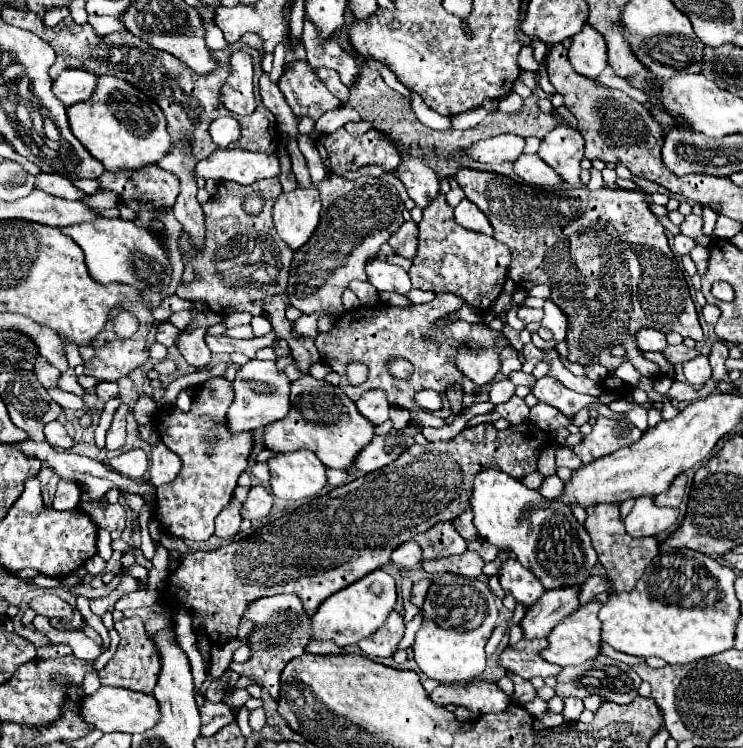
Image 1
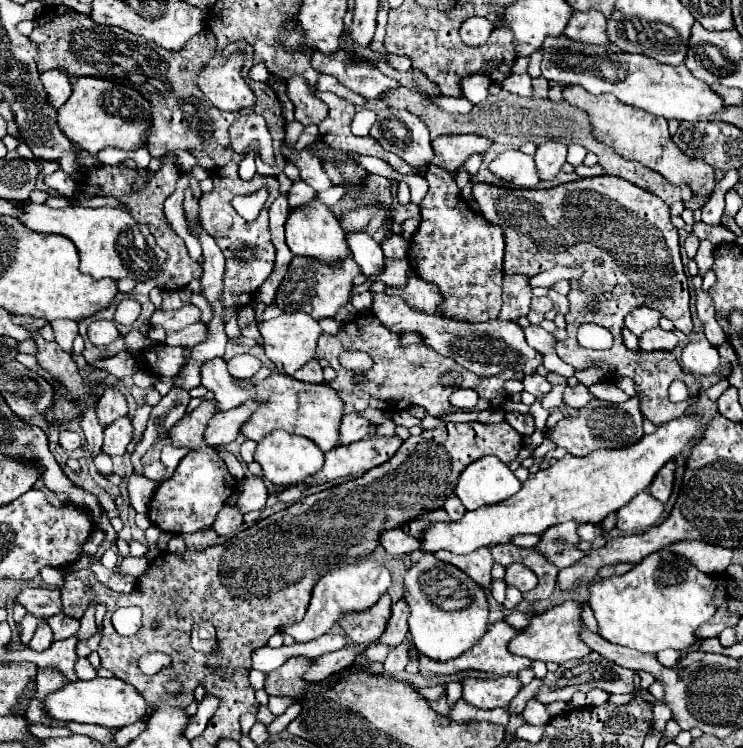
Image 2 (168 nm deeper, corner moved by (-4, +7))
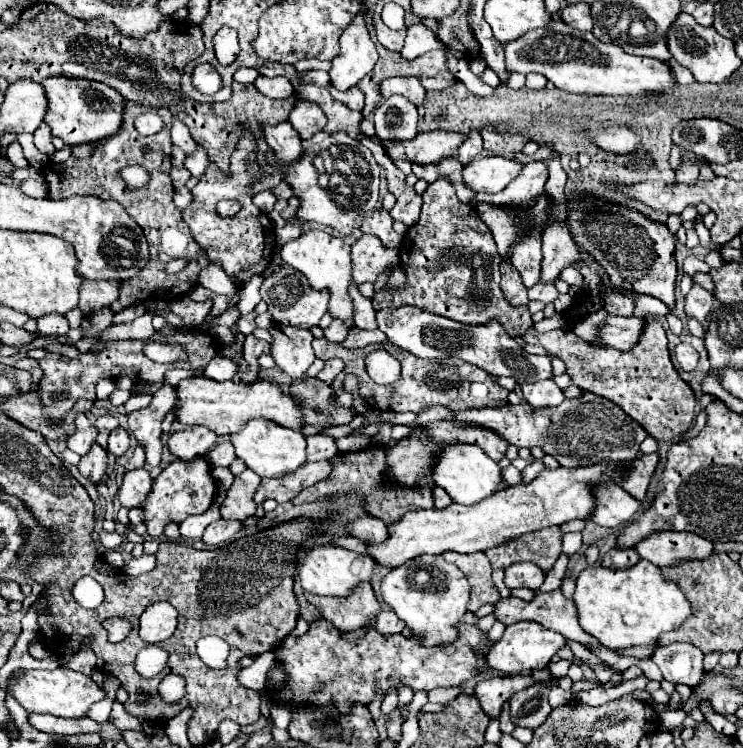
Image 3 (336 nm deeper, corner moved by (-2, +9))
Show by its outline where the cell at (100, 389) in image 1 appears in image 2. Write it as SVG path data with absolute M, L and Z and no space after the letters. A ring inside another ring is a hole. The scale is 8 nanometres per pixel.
M106 387L102 397L98 399L96 413L98 413L98 421L102 427L106 427L108 423L112 423L118 417L124 417L128 413L128 403L126 403L124 393L118 389Z

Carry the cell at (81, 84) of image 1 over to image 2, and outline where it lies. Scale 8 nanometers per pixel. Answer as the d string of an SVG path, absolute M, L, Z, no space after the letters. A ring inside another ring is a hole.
M46 71L40 75L40 81L48 93L48 99L52 107L62 107L72 93L72 83L70 75L64 75L64 71Z

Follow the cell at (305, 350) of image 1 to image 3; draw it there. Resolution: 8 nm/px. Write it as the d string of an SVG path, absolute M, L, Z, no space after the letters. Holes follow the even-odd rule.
M320 379L292 381L288 393L302 401L302 417L308 425L348 425L354 417L354 409L338 409L334 405L334 389Z

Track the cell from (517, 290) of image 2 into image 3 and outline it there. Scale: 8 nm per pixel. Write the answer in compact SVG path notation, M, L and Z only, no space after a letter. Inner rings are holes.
M502 261L500 263L500 273L502 273L502 291L506 295L506 299L510 301L510 305L528 305L528 295L526 295L526 287L522 285L522 279L520 279L520 273L508 263L508 261Z

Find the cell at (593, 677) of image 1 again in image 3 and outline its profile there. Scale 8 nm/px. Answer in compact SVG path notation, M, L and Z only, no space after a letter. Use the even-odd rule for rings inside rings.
M546 681L546 683L536 683L524 691L514 693L510 697L510 719L516 727L526 727L526 729L538 729L550 715L552 707L546 703L550 685L558 685L558 681Z

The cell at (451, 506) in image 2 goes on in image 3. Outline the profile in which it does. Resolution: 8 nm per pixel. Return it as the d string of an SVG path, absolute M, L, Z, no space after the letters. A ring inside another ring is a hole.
M434 487L432 489L432 497L434 497L434 507L438 507L438 509L448 507L452 503L452 499L448 497L448 493L442 487Z

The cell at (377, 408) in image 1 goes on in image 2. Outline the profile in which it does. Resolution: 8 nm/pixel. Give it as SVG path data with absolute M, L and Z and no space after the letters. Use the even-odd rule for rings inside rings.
M362 413L346 415L340 425L340 443L348 445L354 441L360 441L370 435L370 429L372 429L372 423L366 417L362 417Z

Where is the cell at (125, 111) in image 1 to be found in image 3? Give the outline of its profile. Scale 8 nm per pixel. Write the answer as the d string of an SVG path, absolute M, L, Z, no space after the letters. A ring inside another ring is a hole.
M46 77L40 83L46 89L48 109L44 123L50 127L54 137L60 137L66 145L82 145L94 143L114 135L122 125L124 97L116 93L112 87L88 81L88 79L70 79L70 77Z

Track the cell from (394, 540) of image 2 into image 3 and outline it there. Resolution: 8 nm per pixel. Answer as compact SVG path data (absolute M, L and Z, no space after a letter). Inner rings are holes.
M362 515L356 521L346 525L346 531L352 537L358 537L362 541L384 541L388 537L388 529L386 523L380 519L374 519L372 515Z

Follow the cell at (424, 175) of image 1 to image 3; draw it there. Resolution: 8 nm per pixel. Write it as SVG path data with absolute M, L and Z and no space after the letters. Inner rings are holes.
M394 95L386 99L374 111L376 137L380 141L406 141L412 139L418 123L418 109L402 95Z

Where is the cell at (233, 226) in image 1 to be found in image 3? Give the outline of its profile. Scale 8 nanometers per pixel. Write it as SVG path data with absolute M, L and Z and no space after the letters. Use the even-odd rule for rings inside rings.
M244 131L236 145L236 151L230 158L230 177L226 177L214 163L208 163L206 173L200 177L198 185L190 191L192 203L182 211L182 219L188 223L190 233L194 235L194 241L208 251L210 261L220 261L228 277L234 279L236 283L248 283L252 275L260 275L270 265L272 251L274 251L274 229L270 225L270 219L266 215L262 217L262 211L252 205L250 183L264 177L256 160L252 170L259 177L249 177L248 165L254 161L254 147L256 147L254 137L248 131ZM220 199L238 199L242 201L242 209L234 217L222 219L216 213L216 203Z

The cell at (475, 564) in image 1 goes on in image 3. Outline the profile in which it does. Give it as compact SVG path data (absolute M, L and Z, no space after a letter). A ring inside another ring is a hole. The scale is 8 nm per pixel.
M448 551L444 559L452 565L456 565L466 579L470 581L470 601L468 611L476 611L478 607L486 603L498 603L500 593L492 581L492 567L484 553L470 553L470 555L458 555Z

